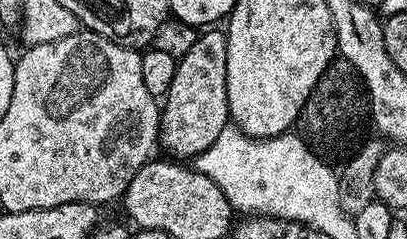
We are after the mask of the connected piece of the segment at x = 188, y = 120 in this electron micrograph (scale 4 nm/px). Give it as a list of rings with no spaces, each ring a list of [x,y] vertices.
[[[205,30],[198,35],[197,41],[178,59],[175,79],[171,81],[171,90],[163,98],[161,108],[161,131],[159,144],[166,148],[173,158],[195,158],[223,130],[230,127],[229,103],[227,102],[227,42],[224,31]]]

